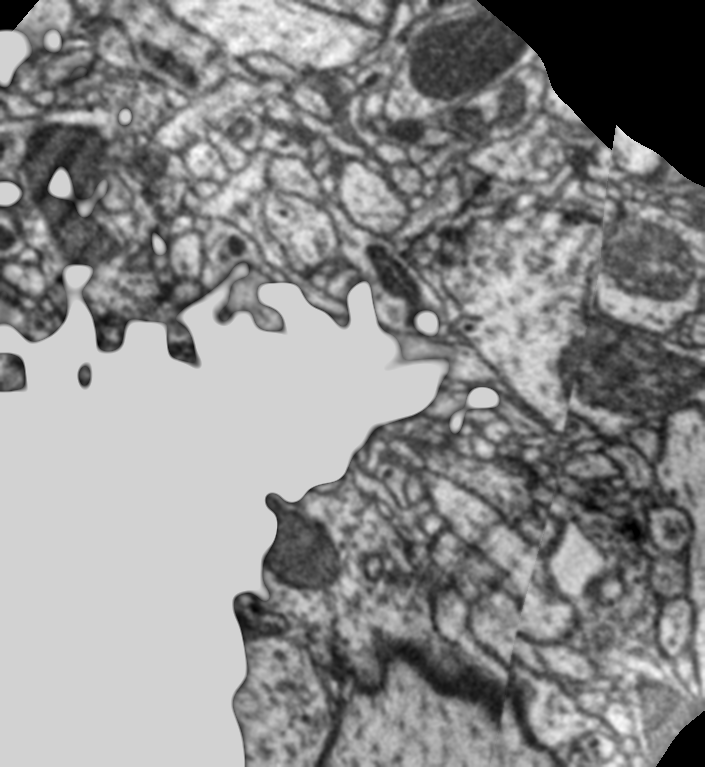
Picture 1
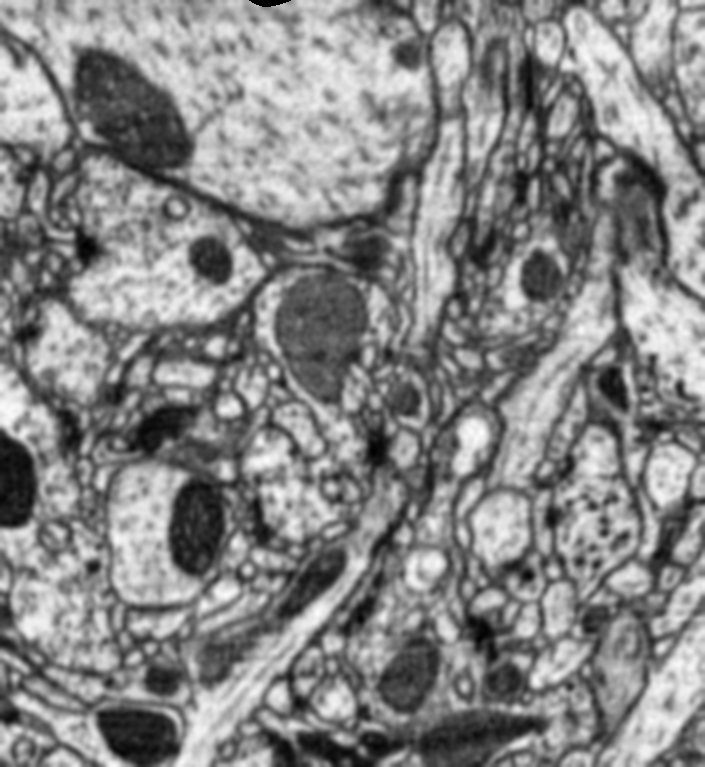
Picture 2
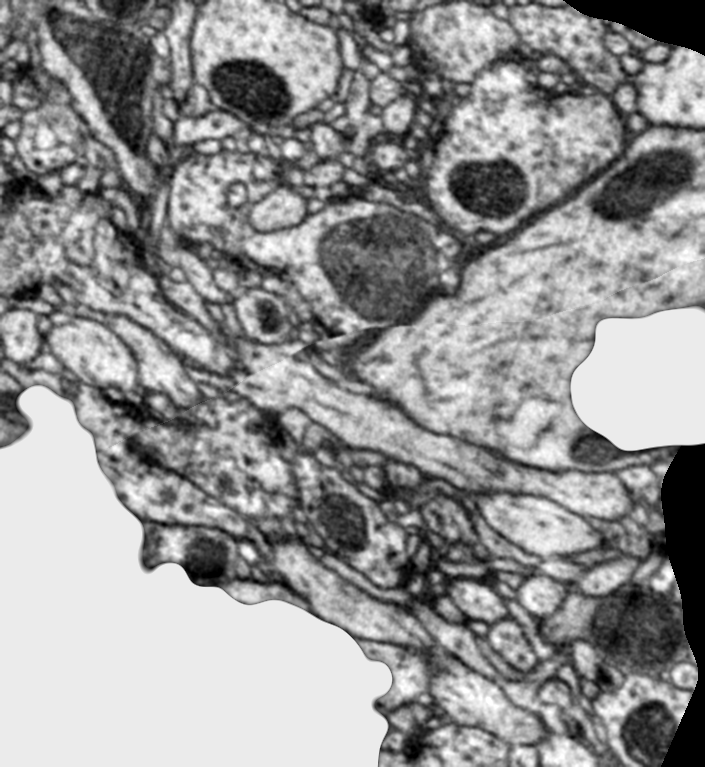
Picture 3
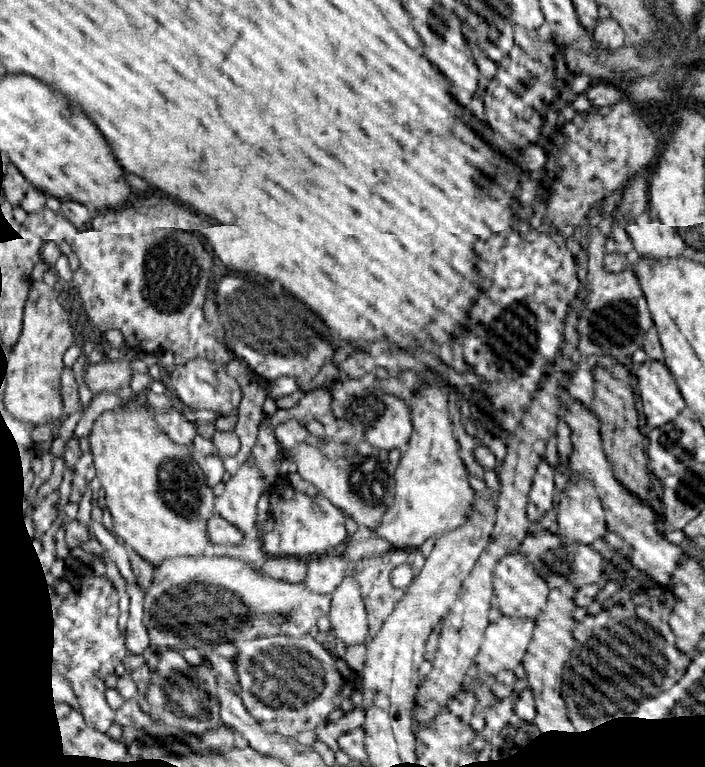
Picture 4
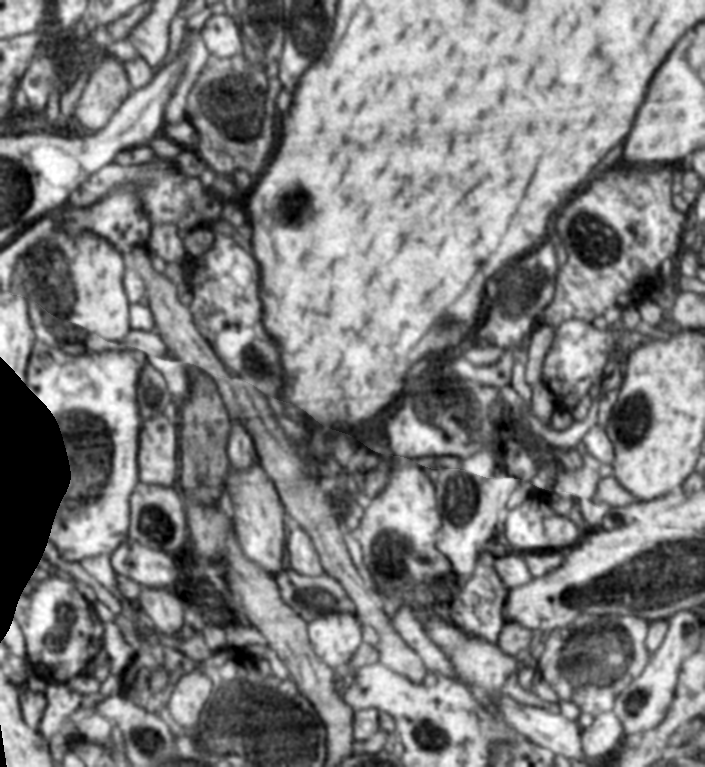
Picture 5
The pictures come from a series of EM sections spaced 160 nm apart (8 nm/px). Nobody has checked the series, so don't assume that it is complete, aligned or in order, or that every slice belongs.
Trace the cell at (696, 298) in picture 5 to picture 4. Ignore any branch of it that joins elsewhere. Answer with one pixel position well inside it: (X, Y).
(108, 377)

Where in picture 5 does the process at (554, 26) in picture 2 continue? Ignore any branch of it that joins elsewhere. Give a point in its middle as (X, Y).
(222, 35)

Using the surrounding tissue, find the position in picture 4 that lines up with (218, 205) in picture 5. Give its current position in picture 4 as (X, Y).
(561, 167)

